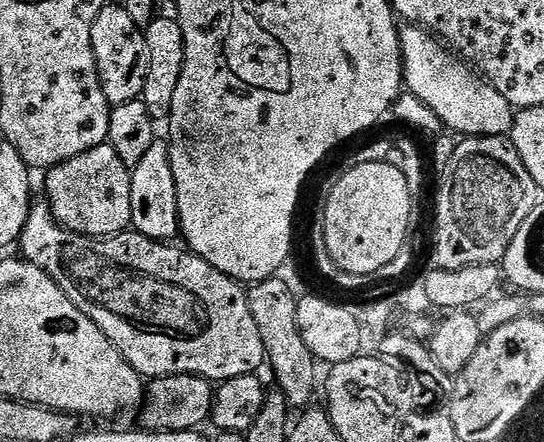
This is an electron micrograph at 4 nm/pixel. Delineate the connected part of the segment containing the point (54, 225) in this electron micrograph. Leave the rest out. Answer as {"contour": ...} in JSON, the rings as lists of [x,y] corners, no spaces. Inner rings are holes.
{"contour":[[[43,199],[32,204],[25,231],[17,245],[23,248],[22,256],[26,260],[46,267],[56,278],[66,282],[70,292],[82,302],[81,308],[97,322],[105,336],[144,379],[193,375],[212,383],[222,383],[237,375],[255,373],[262,365],[264,368],[268,351],[251,310],[248,290],[229,275],[217,271],[217,267],[200,257],[198,252],[178,249],[175,243],[147,238],[136,231],[116,233],[114,237],[75,233],[64,229],[51,216],[51,206]]]}

